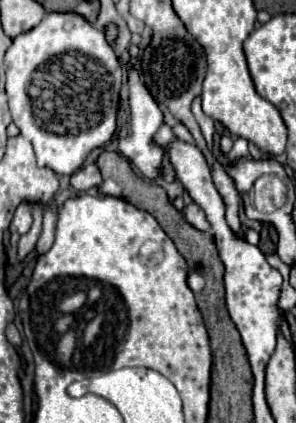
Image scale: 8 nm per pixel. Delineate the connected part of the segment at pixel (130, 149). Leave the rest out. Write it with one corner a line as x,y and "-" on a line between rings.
130,67
128,69
128,103
130,103
130,127
132,127
132,135
126,137
126,141
120,141
120,153
130,159
144,177
148,179
156,179
162,177
162,157
164,157
164,149
160,145
154,143
154,135
156,131
164,125
164,113
160,111
160,107
156,105
156,101
152,99
152,95
148,93
148,89
144,87
144,83
140,81
140,75

